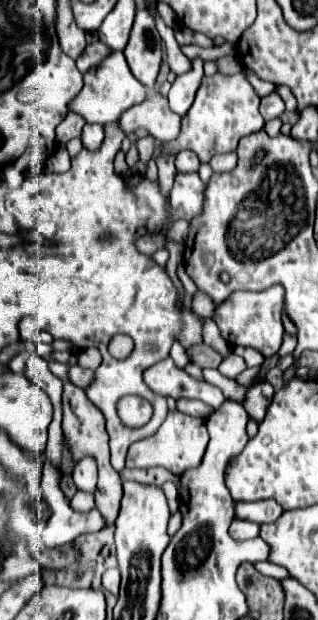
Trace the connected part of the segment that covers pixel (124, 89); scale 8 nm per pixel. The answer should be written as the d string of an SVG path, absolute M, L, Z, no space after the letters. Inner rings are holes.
M114 51L110 53L100 65L92 67L90 71L84 73L84 87L80 91L80 95L76 95L70 101L68 111L80 115L86 123L98 123L98 125L108 125L114 123L122 111L126 111L132 105L138 105L146 99L146 87L142 87L142 83L138 83L138 79L134 79L124 53L122 51Z

